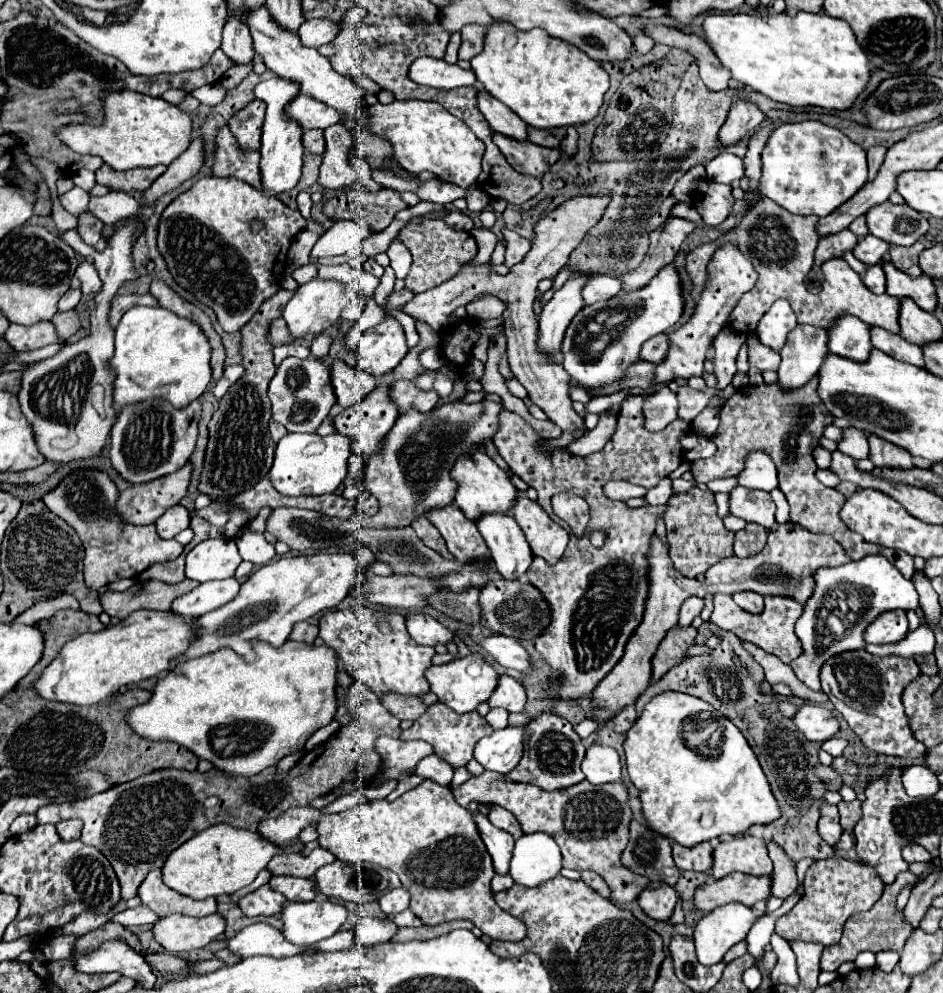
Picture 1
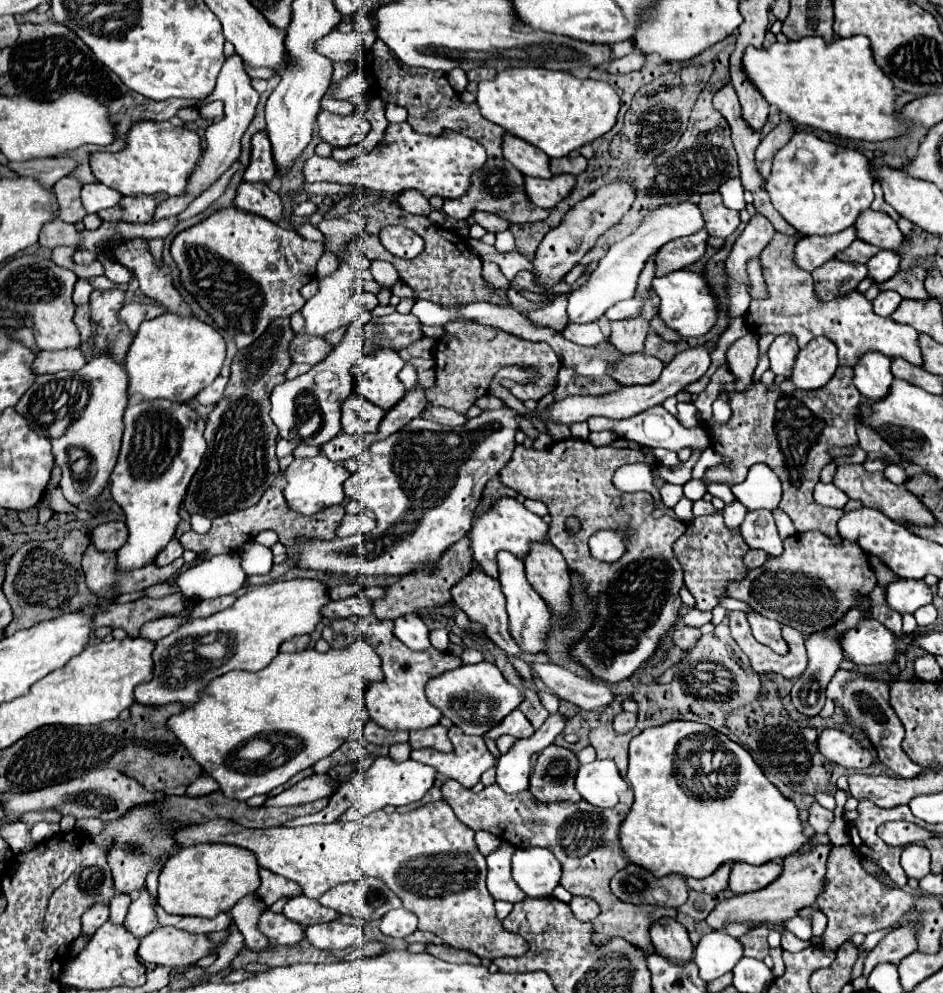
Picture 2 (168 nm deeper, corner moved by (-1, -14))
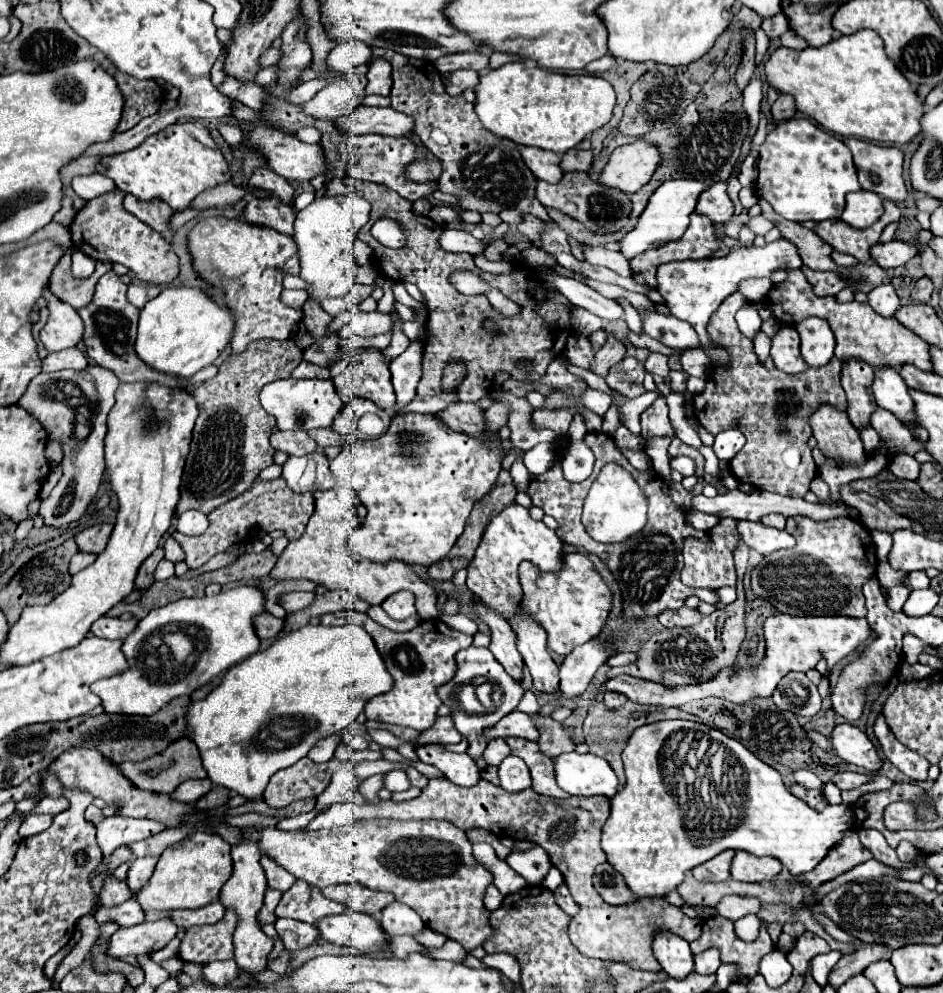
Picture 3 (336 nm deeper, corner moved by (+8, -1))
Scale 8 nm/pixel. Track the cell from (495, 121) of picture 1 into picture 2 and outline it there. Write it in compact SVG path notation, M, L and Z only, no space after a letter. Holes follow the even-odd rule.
M505 134L503 140L503 152L505 158L519 168L525 176L533 176L533 178L553 178L551 170L549 170L549 156L545 156L545 152L541 152L539 148L533 148L531 144L525 144L523 140L517 140L515 136Z

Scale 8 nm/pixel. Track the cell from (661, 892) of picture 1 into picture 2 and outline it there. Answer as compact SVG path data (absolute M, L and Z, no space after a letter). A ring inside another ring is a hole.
M667 920L665 924L653 924L651 940L655 952L667 960L673 960L677 964L693 960L695 948L687 936L687 930L677 920Z

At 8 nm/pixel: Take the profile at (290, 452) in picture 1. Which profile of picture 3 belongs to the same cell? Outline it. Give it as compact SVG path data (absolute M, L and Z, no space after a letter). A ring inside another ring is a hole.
M322 451L312 455L294 457L290 455L282 465L282 477L288 487L296 493L306 491L326 491L334 487L334 477L330 473L330 459Z

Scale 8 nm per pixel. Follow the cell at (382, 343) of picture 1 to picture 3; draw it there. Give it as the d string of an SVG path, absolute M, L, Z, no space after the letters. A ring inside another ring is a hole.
M382 351L354 353L350 365L332 381L336 389L348 397L372 399L382 409L392 409L396 405L396 393Z

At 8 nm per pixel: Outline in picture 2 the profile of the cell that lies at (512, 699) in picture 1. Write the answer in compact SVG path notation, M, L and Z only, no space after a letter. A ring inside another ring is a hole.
M521 710L511 712L501 724L497 724L497 728L491 728L485 736L491 740L497 740L503 734L509 734L513 738L529 738L533 736L535 728L531 726L531 722L525 718L525 714Z

